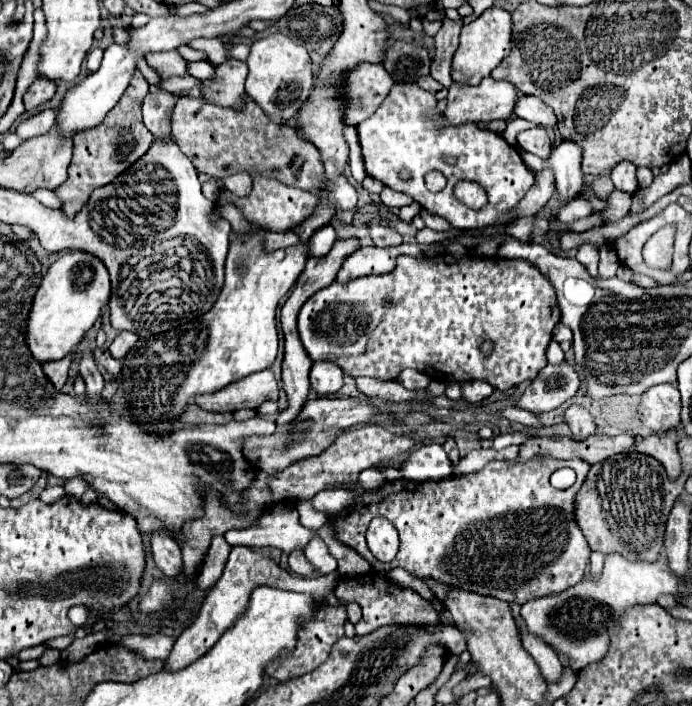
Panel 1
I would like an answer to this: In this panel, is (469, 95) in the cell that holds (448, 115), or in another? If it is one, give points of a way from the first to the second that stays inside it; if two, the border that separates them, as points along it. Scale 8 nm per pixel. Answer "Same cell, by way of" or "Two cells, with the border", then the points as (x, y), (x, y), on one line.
Same cell, by way of (460, 103)

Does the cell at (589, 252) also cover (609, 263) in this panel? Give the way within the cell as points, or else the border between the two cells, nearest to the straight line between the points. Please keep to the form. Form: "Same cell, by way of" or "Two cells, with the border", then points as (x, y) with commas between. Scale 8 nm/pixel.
Two cells, with the border (598, 249), (600, 254), (600, 260), (598, 263), (598, 273), (600, 277)

